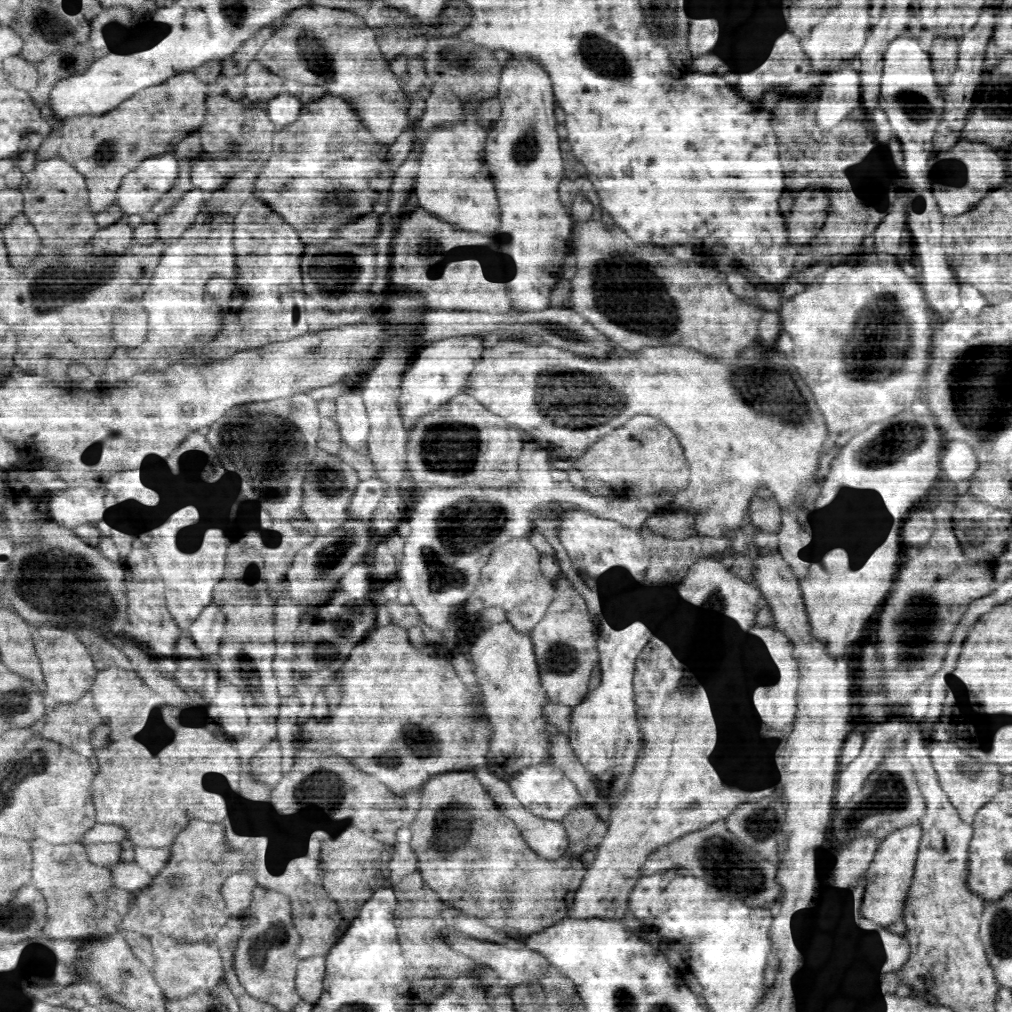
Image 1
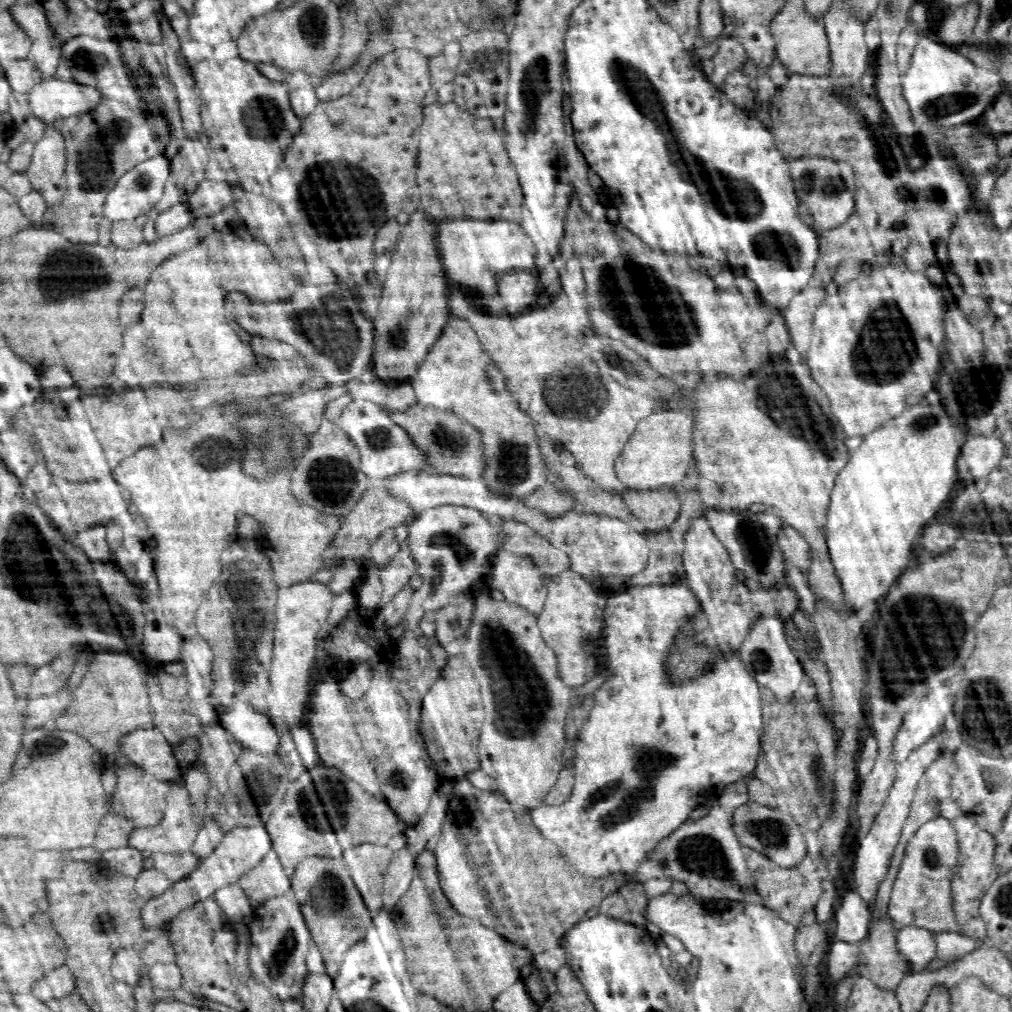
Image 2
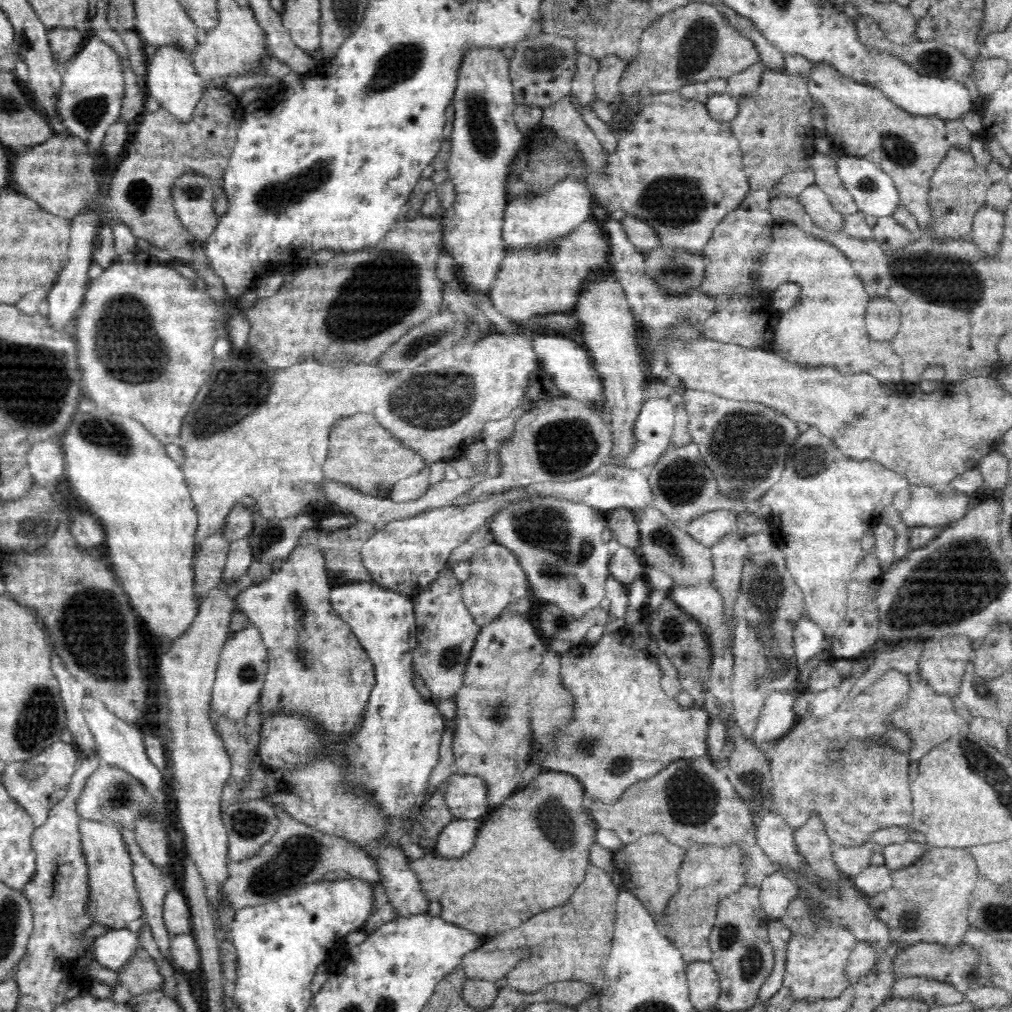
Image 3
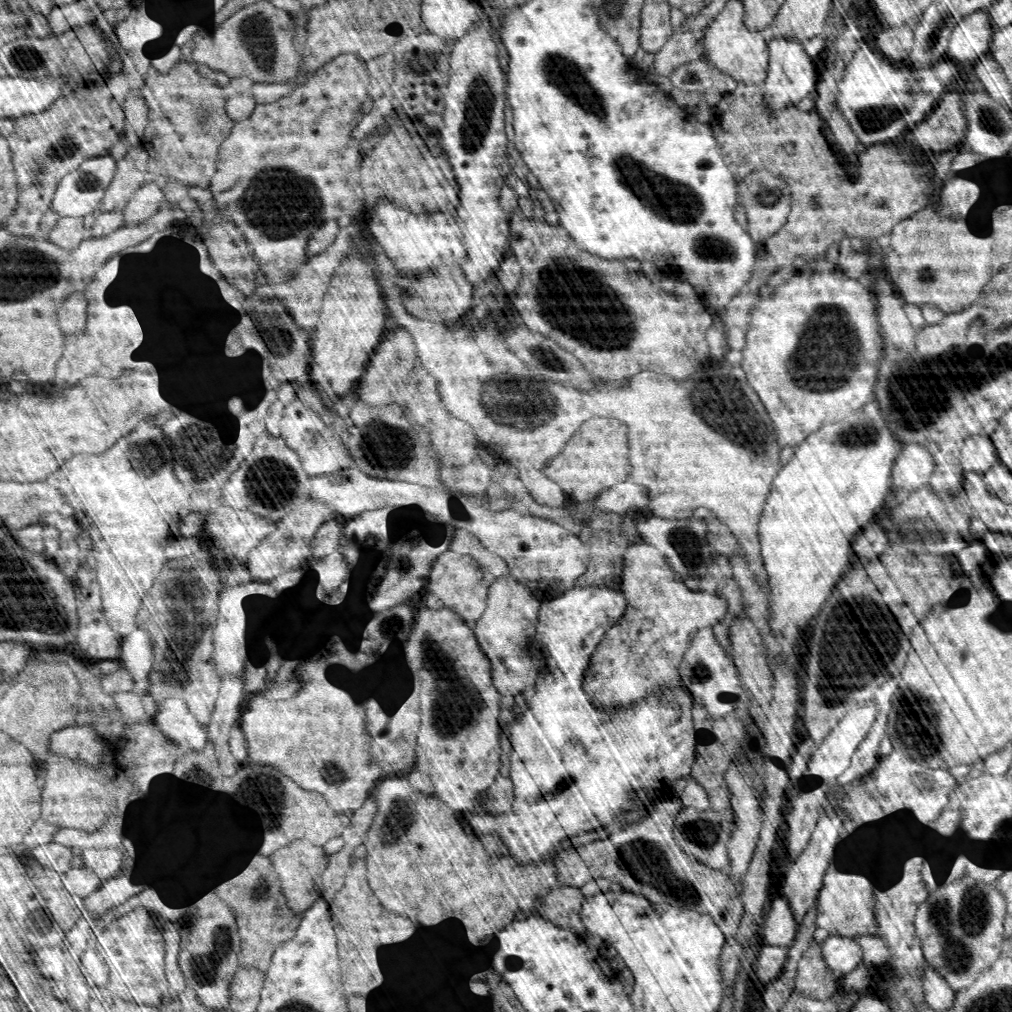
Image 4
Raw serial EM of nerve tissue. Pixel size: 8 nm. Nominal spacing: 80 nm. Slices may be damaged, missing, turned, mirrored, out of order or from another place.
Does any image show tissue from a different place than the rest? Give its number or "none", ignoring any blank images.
none

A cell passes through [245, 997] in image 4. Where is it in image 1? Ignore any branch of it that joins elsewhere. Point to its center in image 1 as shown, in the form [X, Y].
[309, 981]

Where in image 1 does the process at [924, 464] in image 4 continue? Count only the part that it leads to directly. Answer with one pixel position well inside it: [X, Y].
[960, 462]

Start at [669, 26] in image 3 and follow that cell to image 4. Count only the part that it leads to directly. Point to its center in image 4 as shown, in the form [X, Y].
[256, 42]

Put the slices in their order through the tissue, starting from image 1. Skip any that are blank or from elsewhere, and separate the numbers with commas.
1, 3, 4, 2

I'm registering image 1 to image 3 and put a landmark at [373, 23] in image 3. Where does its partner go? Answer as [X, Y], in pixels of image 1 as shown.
[638, 23]

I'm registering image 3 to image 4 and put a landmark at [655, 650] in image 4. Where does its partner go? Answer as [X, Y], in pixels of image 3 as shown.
[294, 644]

